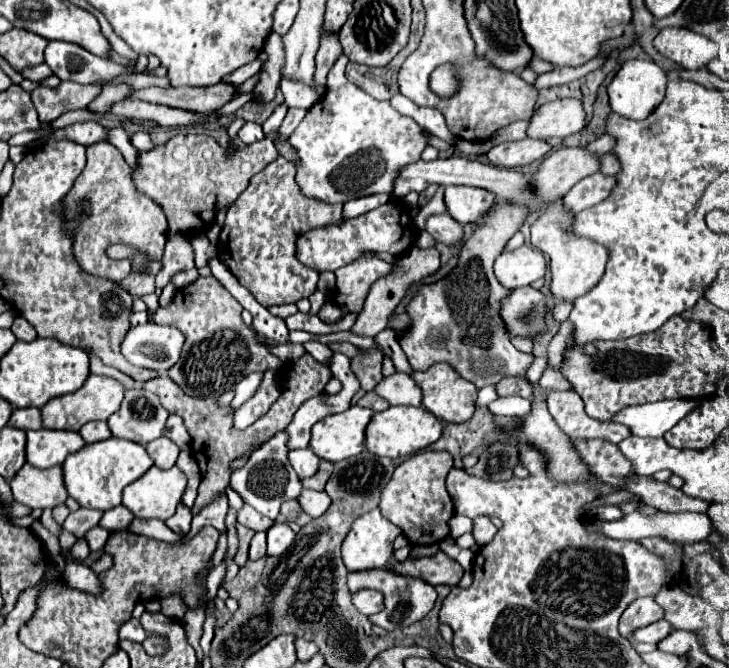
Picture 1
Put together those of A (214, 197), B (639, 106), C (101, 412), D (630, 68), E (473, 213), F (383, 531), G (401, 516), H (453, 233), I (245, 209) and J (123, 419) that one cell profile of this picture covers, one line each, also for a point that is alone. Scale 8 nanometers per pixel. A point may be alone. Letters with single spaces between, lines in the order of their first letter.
A
B D
C
E
F
G
H
I
J

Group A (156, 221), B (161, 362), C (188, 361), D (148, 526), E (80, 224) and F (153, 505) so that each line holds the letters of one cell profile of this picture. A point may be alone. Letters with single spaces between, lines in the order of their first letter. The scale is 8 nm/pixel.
A E
B
C
D
F

